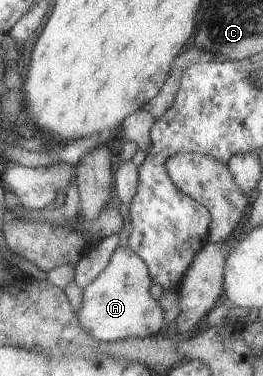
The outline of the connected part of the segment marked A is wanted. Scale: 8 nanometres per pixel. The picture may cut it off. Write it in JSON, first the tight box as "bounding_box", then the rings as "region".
{"bounding_box":[75,247,165,341],"region":[[[117,247],[108,265],[82,291],[80,307],[75,312],[78,325],[96,341],[116,341],[126,337],[140,339],[154,336],[165,325],[163,309],[150,295],[151,277],[146,264],[128,247]]]}

